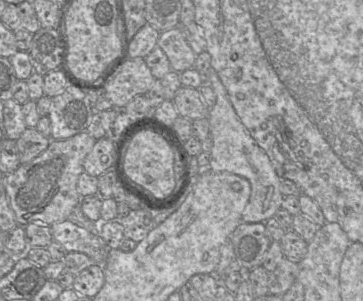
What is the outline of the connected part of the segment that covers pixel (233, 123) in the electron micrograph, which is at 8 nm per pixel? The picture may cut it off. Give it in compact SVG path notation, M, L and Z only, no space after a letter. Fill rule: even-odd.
M210 68L204 77L205 82L213 88L216 95L216 102L210 108L207 116L212 141L209 170L228 172L247 179L251 186L251 194L242 214L242 223L264 223L274 217L275 213L281 208L284 199L281 193L282 179L277 174L268 155L258 146L239 119L218 74Z

